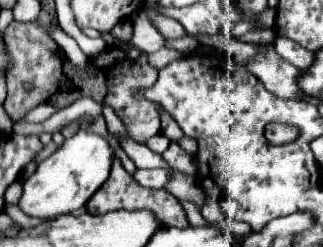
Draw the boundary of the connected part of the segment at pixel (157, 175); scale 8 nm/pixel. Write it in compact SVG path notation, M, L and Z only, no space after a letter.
M137 169L133 173L133 179L143 185L143 187L153 187L153 189L161 189L167 181L169 181L169 173L163 171L163 169L149 169L149 171L143 171L143 169Z

